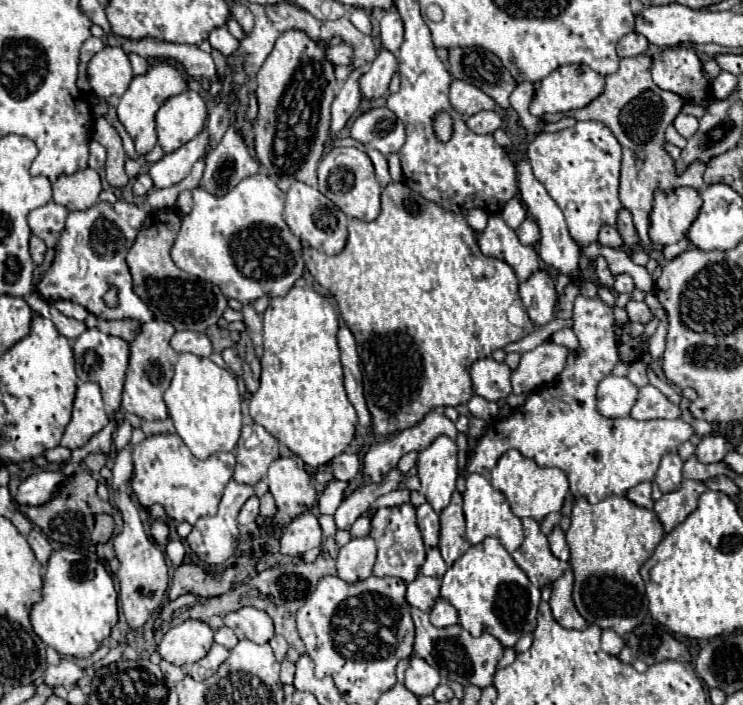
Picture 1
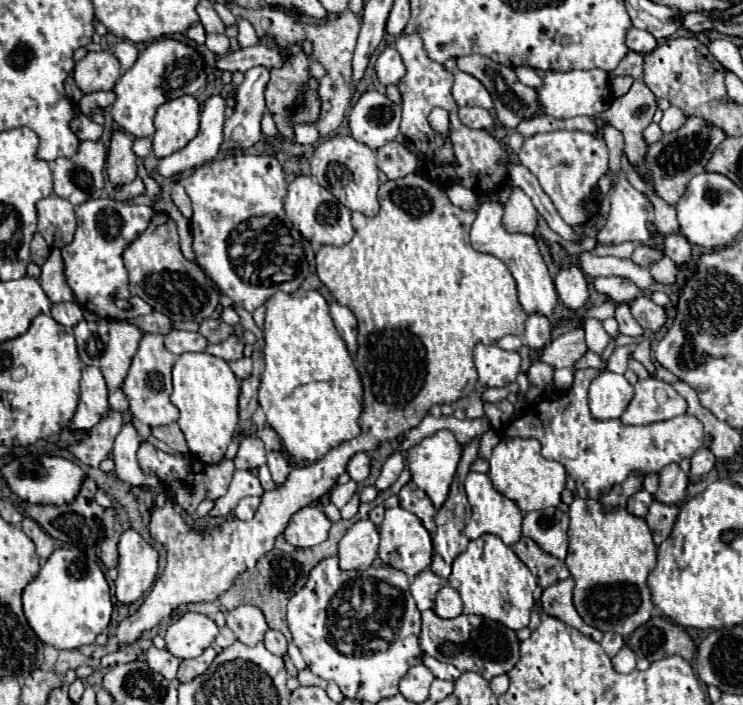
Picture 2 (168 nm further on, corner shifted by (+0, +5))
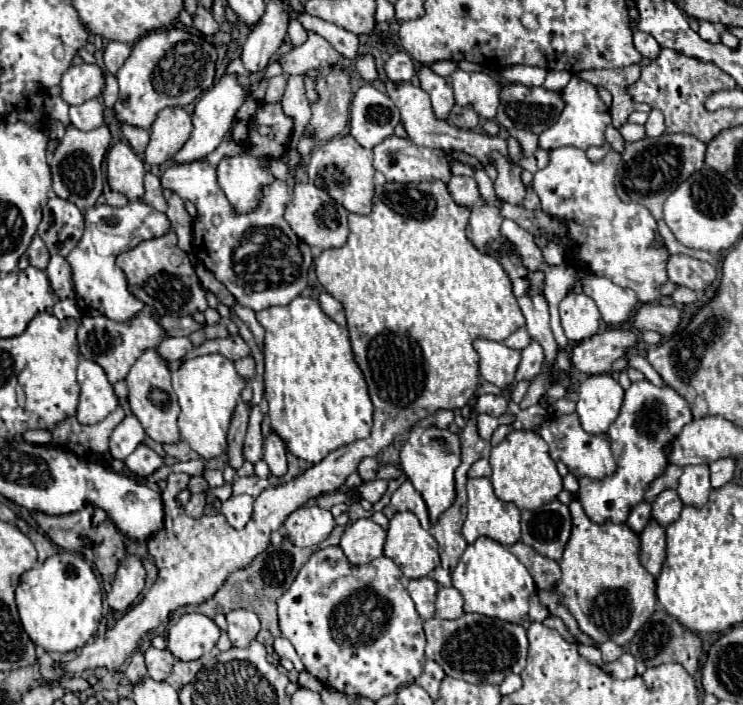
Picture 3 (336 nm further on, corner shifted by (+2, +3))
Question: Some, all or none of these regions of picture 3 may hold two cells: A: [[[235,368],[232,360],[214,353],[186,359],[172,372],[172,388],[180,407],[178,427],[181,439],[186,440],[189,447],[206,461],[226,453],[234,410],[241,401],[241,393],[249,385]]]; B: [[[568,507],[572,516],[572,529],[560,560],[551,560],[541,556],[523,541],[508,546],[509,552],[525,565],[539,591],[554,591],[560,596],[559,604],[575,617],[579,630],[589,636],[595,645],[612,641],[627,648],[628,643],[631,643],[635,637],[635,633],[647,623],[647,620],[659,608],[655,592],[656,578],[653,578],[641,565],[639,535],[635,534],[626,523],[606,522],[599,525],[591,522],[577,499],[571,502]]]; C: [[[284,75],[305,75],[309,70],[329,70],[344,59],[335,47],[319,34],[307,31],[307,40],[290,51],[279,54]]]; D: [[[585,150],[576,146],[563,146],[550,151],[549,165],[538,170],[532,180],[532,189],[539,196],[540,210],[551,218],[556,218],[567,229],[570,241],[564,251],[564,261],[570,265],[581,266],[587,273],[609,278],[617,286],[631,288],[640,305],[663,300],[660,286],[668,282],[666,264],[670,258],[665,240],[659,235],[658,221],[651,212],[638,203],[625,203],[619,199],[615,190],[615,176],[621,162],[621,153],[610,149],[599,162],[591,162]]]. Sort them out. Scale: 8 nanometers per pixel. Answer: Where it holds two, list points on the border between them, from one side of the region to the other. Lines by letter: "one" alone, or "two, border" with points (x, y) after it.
A: one
B: two, border (558, 561), (560, 577), (554, 586), (554, 590)
C: one
D: one

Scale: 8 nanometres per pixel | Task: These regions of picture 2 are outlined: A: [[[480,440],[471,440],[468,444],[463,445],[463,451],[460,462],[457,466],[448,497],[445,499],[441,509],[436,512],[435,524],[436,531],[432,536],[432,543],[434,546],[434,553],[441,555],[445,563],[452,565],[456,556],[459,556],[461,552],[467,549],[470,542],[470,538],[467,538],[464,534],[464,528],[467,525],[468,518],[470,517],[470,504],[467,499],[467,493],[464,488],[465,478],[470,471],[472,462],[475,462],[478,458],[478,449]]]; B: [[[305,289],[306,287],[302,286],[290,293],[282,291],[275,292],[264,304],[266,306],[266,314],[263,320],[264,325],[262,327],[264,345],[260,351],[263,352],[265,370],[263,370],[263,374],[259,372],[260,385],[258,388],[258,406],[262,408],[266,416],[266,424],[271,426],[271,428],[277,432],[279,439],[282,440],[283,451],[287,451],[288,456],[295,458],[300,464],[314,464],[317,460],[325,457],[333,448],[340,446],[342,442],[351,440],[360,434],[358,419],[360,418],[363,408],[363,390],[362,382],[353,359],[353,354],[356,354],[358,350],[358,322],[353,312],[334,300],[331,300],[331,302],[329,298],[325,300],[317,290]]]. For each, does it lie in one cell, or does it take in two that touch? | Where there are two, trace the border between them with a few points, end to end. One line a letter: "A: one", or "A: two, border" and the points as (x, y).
A: one
B: two, border (330, 302), (329, 315), (332, 319), (332, 324), (344, 346), (352, 354)

